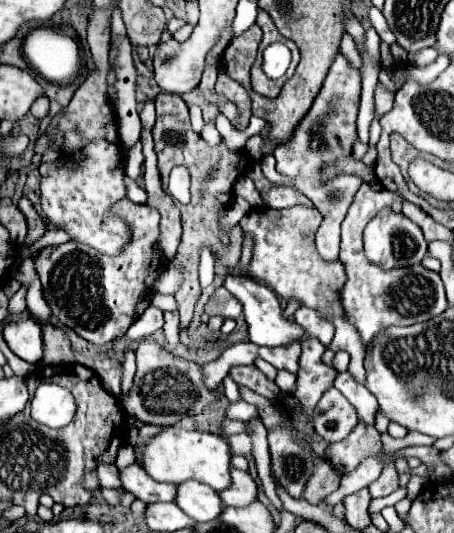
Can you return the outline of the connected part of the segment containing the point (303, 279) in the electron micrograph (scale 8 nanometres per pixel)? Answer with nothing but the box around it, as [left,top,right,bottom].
[240,205,366,385]

